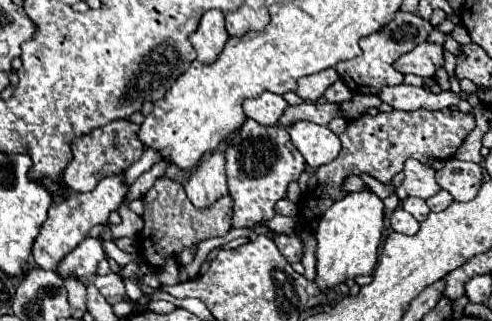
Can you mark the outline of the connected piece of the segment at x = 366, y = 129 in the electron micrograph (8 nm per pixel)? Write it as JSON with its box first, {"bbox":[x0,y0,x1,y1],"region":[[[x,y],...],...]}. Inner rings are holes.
{"bbox":[273,110,475,262],"region":[[[415,110],[415,112],[381,112],[377,116],[371,114],[361,114],[355,120],[347,120],[345,132],[339,136],[343,150],[339,158],[333,162],[319,166],[315,170],[317,176],[317,188],[311,190],[309,194],[303,194],[303,206],[299,210],[299,224],[301,228],[295,234],[275,234],[273,242],[281,250],[281,254],[287,258],[287,262],[301,262],[303,258],[303,240],[301,240],[301,230],[307,228],[313,220],[319,220],[321,214],[347,196],[343,192],[343,182],[347,176],[363,176],[369,174],[375,180],[387,184],[395,174],[403,170],[403,164],[407,158],[415,158],[421,164],[429,158],[437,160],[447,160],[455,156],[457,148],[463,144],[467,134],[475,128],[475,118],[473,114],[463,114],[459,110],[451,112],[431,112],[431,110]]]}

